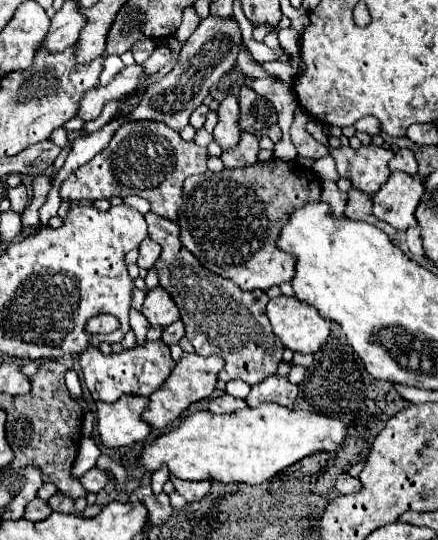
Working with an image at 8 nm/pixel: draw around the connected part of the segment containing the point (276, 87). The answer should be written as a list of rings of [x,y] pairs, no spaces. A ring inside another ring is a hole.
[[[268,77],[251,81],[250,87],[258,95],[266,97],[276,107],[278,117],[280,117],[282,137],[290,137],[288,129],[290,129],[292,119],[294,119],[294,109],[298,107],[292,86],[274,77]]]

